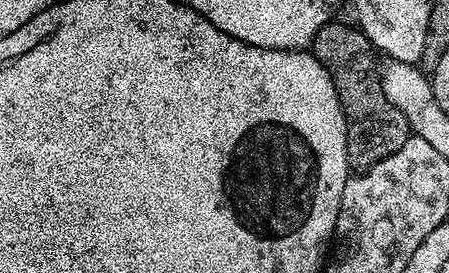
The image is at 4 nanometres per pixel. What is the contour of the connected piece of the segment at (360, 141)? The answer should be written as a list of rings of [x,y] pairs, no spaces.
[[[327,21],[326,25],[320,28],[320,32],[316,32],[312,43],[312,52],[316,56],[316,60],[320,60],[320,64],[324,64],[328,76],[332,76],[332,84],[336,88],[338,99],[342,105],[346,121],[346,159],[350,162],[351,171],[367,170],[380,164],[380,160],[392,156],[392,152],[400,152],[400,148],[404,148],[406,141],[412,137],[410,125],[408,120],[404,120],[404,112],[400,112],[400,108],[396,108],[396,104],[392,104],[392,100],[388,100],[388,96],[384,96],[380,58],[373,44],[366,39],[366,33],[351,23],[349,26],[346,22]]]

